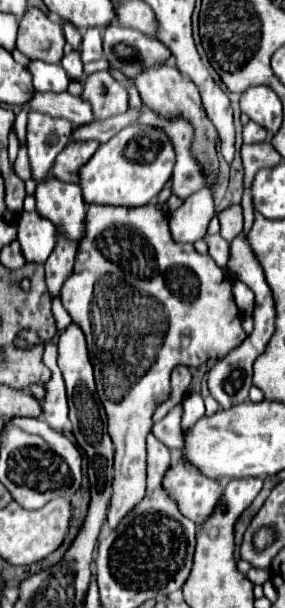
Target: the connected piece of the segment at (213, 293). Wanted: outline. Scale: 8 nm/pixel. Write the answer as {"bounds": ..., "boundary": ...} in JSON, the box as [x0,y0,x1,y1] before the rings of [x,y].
{"bounds":[61,203,247,527],"boundary":[[[147,203],[143,207],[137,209],[113,209],[111,205],[89,205],[87,211],[87,235],[85,239],[79,243],[77,249],[77,261],[75,261],[75,269],[73,269],[73,277],[69,277],[69,281],[65,283],[65,289],[61,289],[61,303],[67,309],[67,313],[71,315],[73,323],[81,327],[81,331],[85,333],[87,345],[89,345],[89,357],[95,369],[95,383],[97,383],[97,393],[101,397],[101,403],[105,405],[107,417],[109,417],[109,435],[113,439],[115,445],[115,479],[113,479],[113,497],[109,503],[109,527],[117,527],[117,523],[121,521],[121,517],[125,517],[125,513],[129,513],[129,509],[133,509],[133,505],[137,505],[137,501],[141,501],[141,497],[145,495],[145,437],[151,431],[151,415],[155,413],[155,409],[165,403],[171,395],[171,371],[175,365],[185,365],[189,369],[197,369],[199,365],[207,363],[209,359],[221,359],[225,357],[225,353],[229,353],[231,349],[235,349],[245,337],[247,333],[241,327],[241,315],[239,309],[233,301],[231,295],[231,275],[217,267],[215,261],[209,255],[199,255],[193,245],[185,243],[173,243],[171,235],[169,235],[169,225],[167,225],[167,215],[161,213],[161,207],[155,203]]]}

